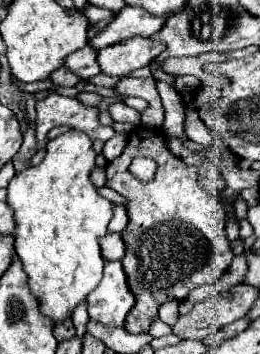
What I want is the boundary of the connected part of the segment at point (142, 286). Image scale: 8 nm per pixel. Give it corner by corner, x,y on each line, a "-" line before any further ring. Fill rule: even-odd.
136,127
130,133
128,145
124,147
122,155
116,157
106,165
106,177
108,187
118,191
128,199
128,227
122,231
122,239
126,243
126,259
122,261
124,271
128,275
128,285
136,297
136,305
132,307
130,315
126,317
126,331
128,333
146,333
150,327
150,321
158,315
158,307
166,301
184,301
188,291
192,291
198,285
214,283
220,279
220,275
230,267
234,253
226,239
226,209
220,201
220,197
208,189
204,189
198,181
196,167
186,165
182,159
170,153
170,149
164,145
164,133
160,129
148,129
148,127
-
134,157
152,157
158,163
158,171
152,181
144,183
138,177
130,173
130,163

